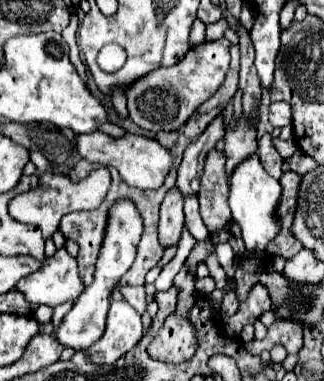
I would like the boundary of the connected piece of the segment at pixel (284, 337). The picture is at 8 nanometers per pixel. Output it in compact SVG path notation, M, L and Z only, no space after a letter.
M278 318L274 326L268 328L268 334L262 342L254 340L250 344L246 344L248 352L252 354L260 354L264 350L272 350L276 344L284 346L288 350L288 354L298 354L302 344L304 344L304 336L302 336L302 326L292 322L292 320L282 320Z

